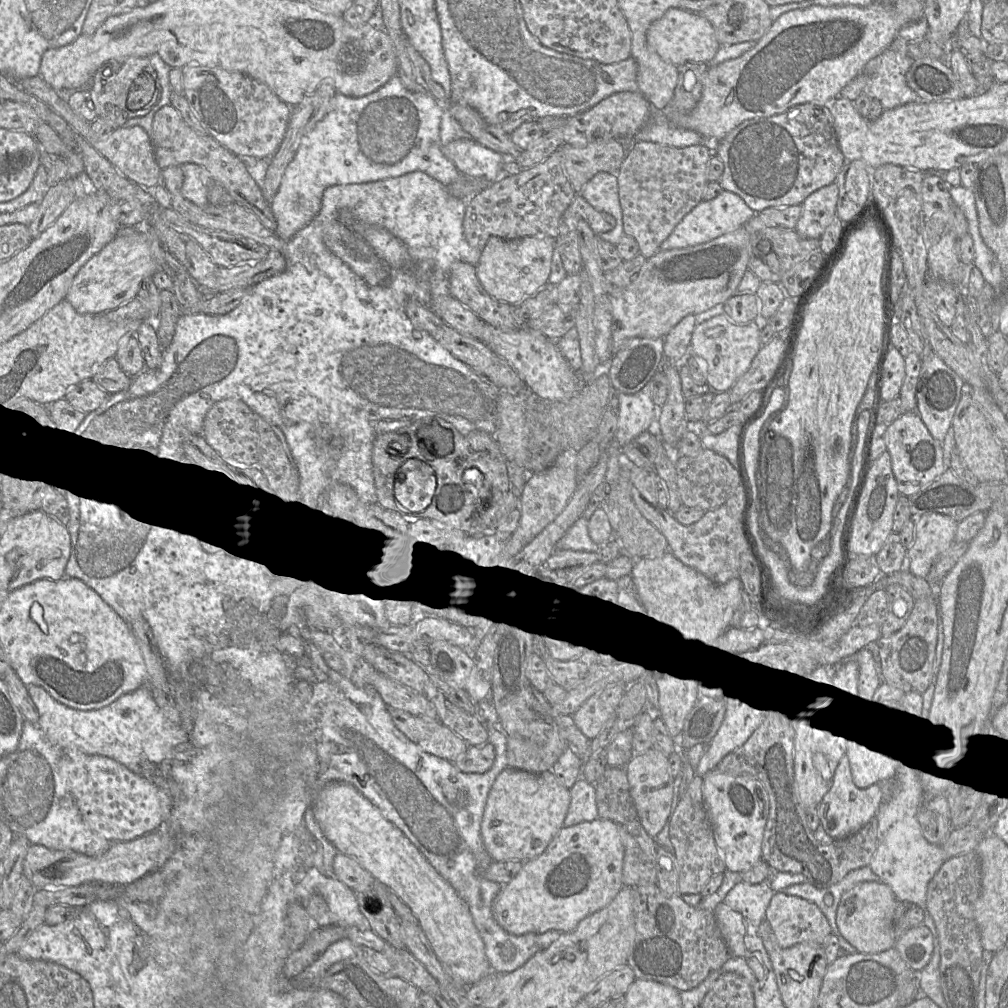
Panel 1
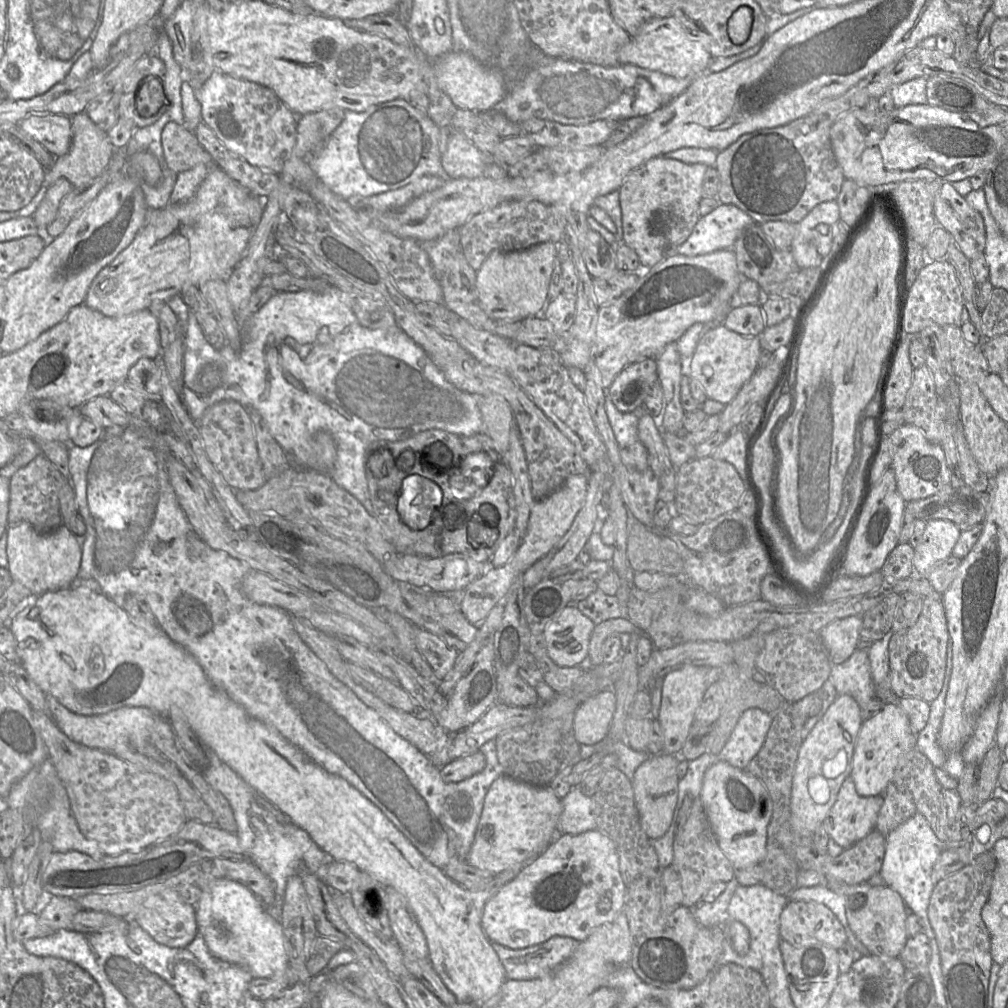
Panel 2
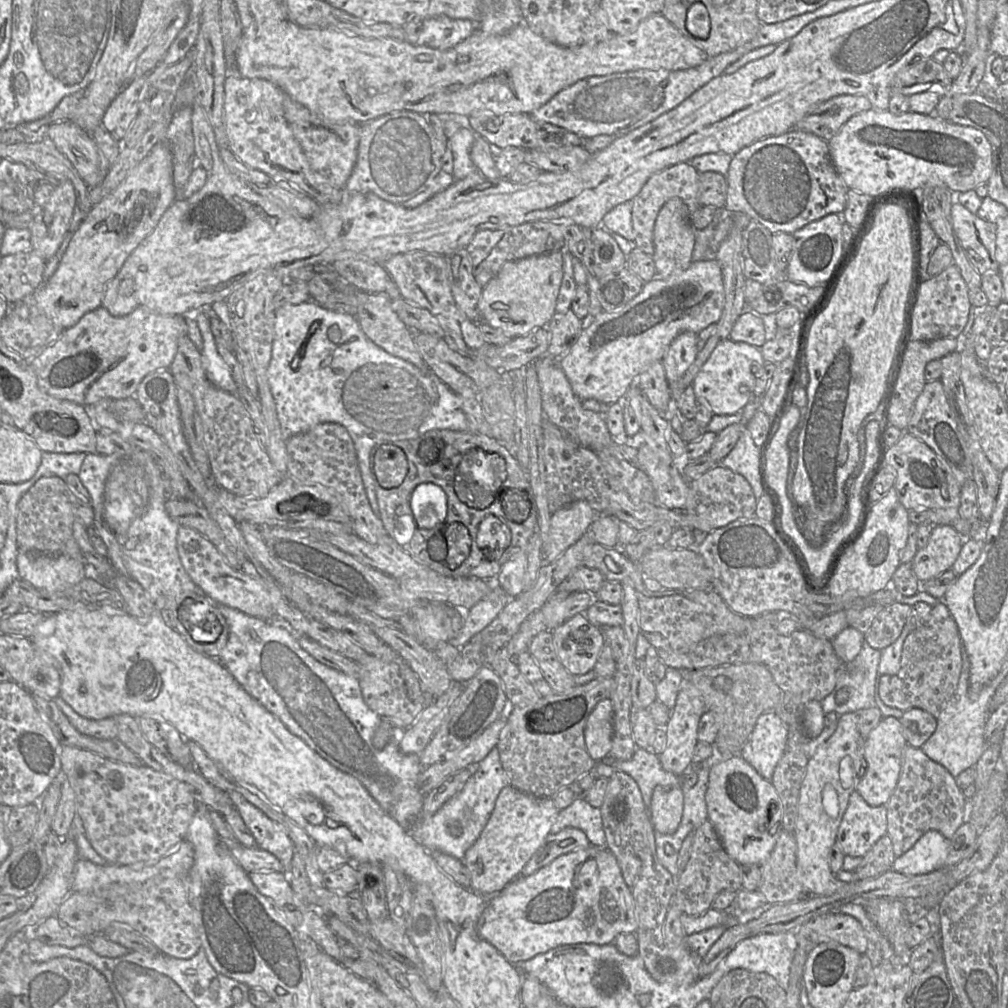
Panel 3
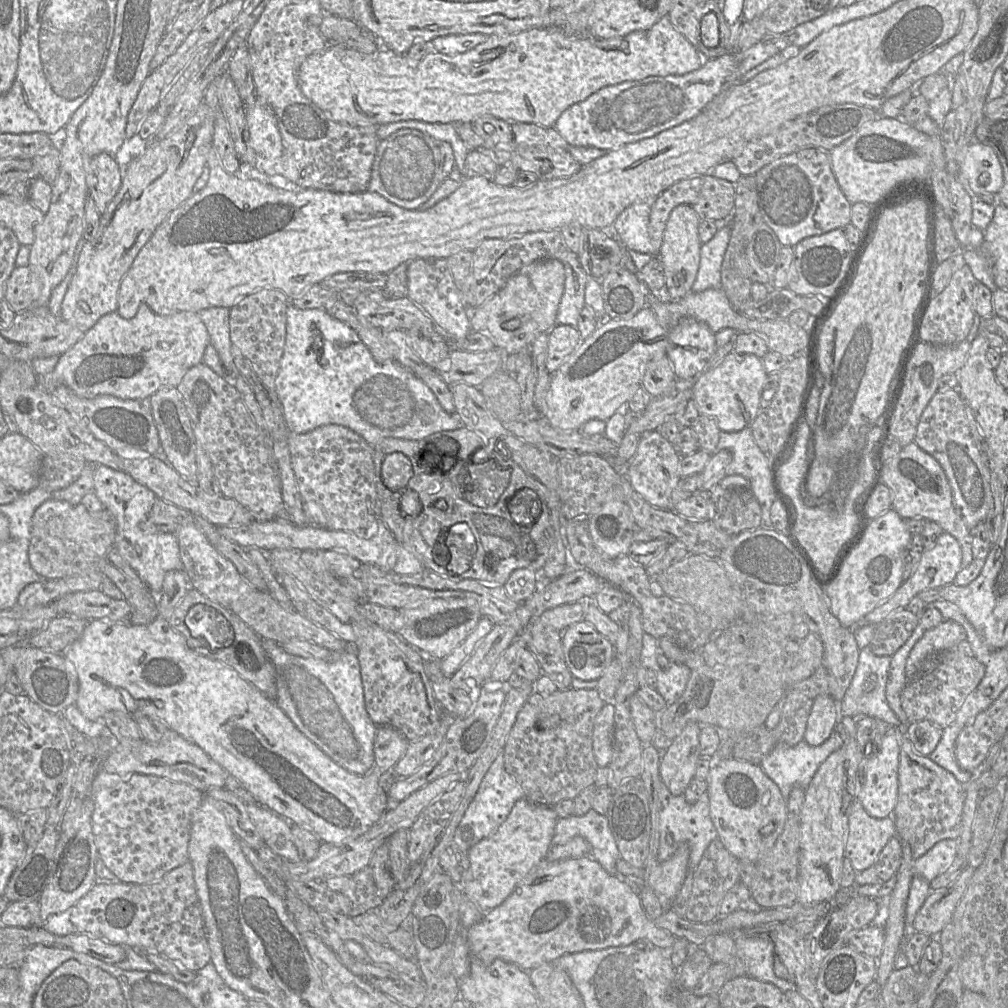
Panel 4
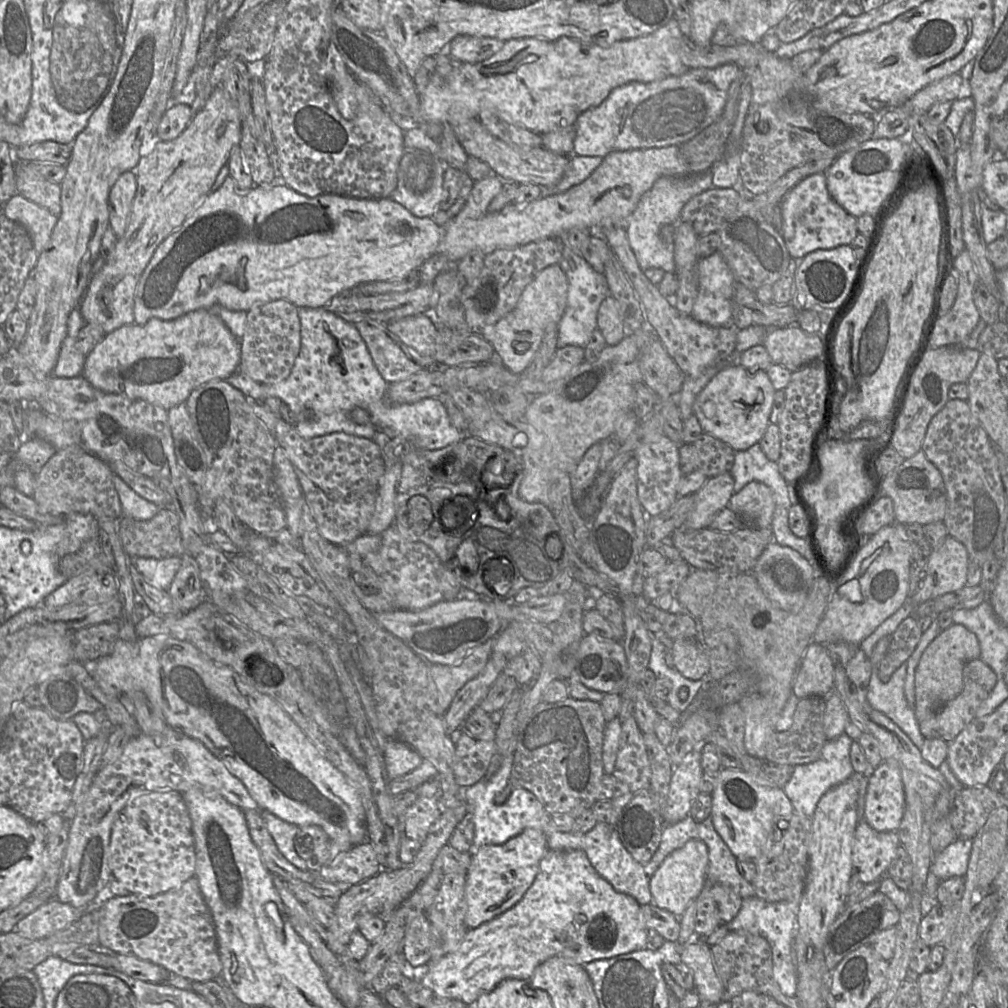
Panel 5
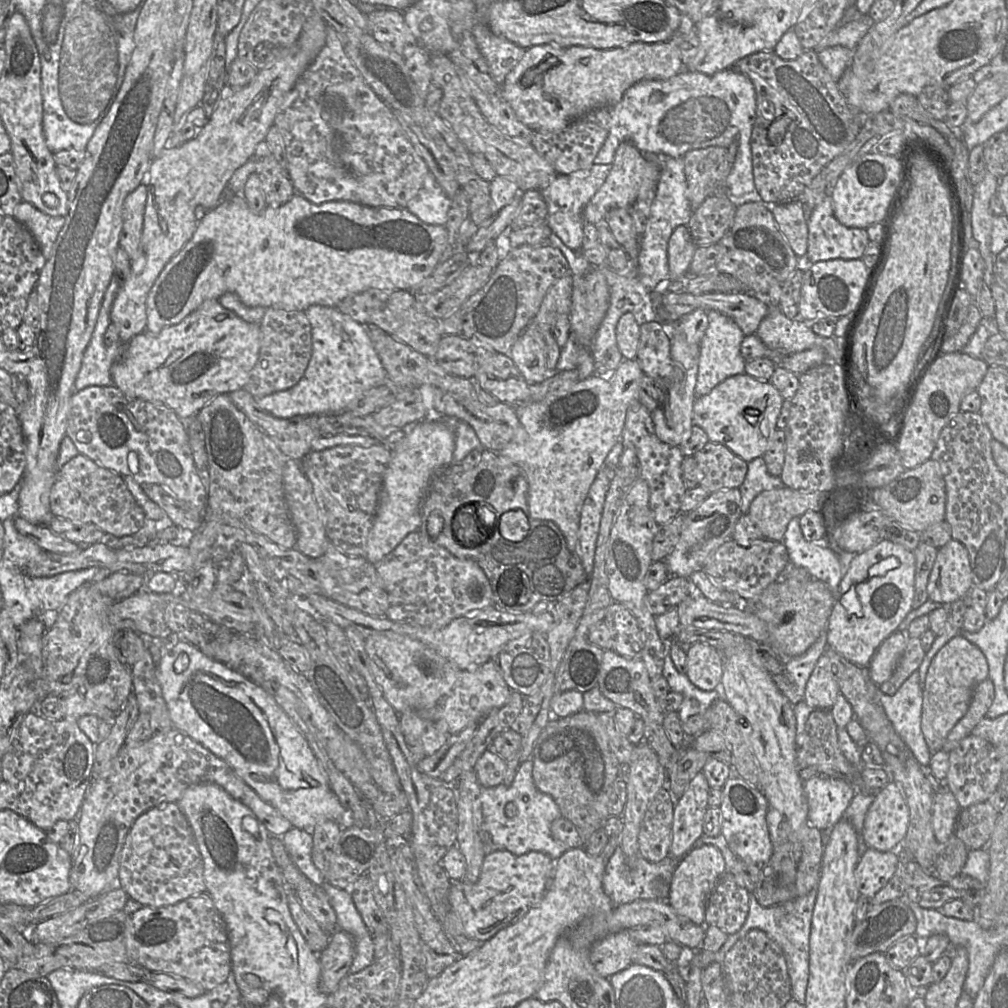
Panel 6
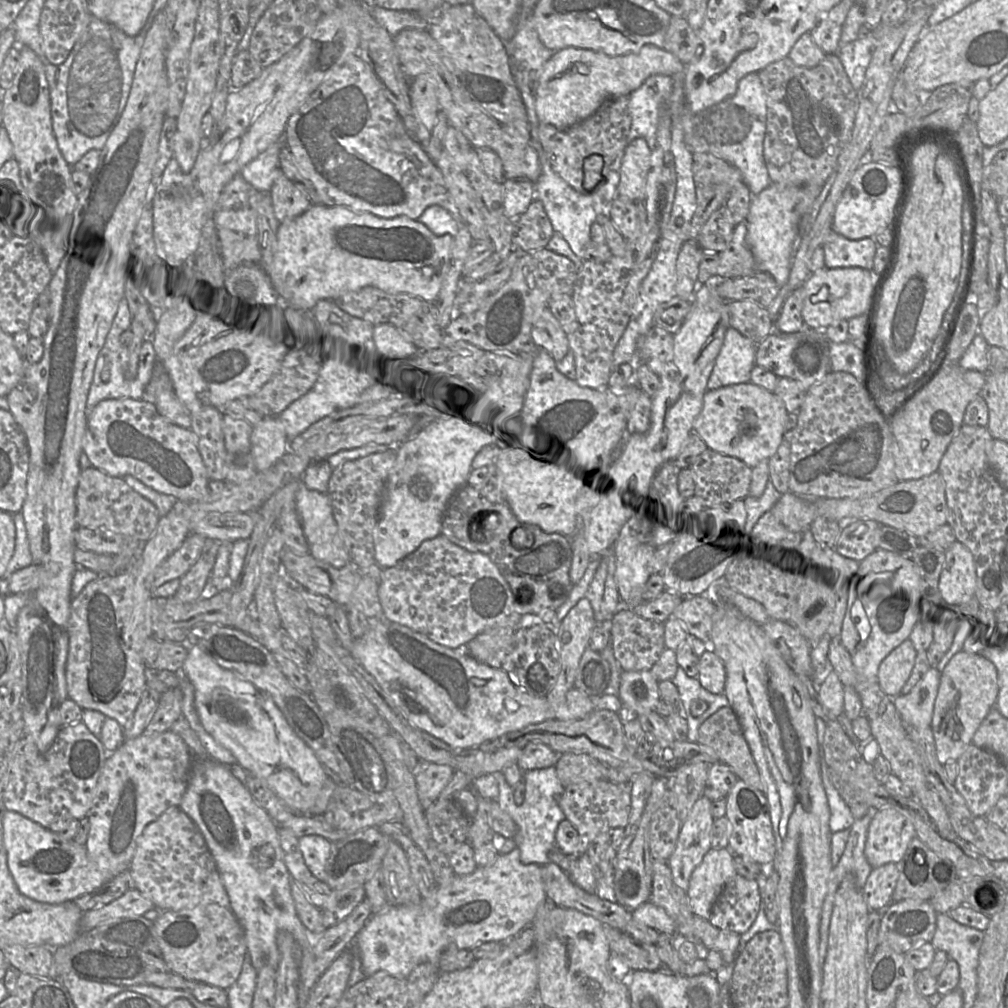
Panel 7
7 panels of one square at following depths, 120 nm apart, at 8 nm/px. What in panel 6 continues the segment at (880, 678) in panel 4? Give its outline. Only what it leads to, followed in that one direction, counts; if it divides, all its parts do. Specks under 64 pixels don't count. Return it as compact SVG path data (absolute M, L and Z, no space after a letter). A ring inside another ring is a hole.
M913 672L893 695L886 695L877 689L878 701L896 732L911 749L918 762L928 767L932 752L930 751L921 728L921 714L923 704L923 685L919 673Z

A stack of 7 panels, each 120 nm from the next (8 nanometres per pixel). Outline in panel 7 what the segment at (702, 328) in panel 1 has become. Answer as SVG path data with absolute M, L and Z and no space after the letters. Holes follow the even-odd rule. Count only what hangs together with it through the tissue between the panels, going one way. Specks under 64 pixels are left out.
M752 382L734 384L704 394L702 410L694 422L694 432L709 449L735 457L754 468L776 453L784 439L788 414L783 401L774 392Z

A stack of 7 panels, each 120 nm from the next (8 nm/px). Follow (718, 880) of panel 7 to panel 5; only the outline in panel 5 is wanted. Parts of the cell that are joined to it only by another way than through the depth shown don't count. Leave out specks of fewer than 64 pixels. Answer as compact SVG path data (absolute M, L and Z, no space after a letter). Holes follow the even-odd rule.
M689 840L670 854L650 879L650 892L654 905L680 917L687 905L697 898L708 882L706 869L709 855L707 845L701 840Z

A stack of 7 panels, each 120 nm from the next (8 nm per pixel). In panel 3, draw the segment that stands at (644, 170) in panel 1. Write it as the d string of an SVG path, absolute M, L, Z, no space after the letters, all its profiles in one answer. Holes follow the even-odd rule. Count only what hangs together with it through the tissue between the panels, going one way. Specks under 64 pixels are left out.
M679 163L677 165L674 165L668 169L665 169L655 175L653 175L643 186L643 188L641 189L641 191L635 196L635 198L631 201L632 204L632 226L633 226L633 231L634 231L634 244L636 245L635 248L639 248L641 249L645 254L654 257L654 253L655 253L655 245L654 245L654 226L655 226L655 222L657 219L657 216L661 210L661 208L664 206L664 204L666 204L670 199L673 198L679 198L681 199L688 207L690 214L691 214L691 222L692 222L692 215L694 214L694 212L696 212L702 205L699 202L699 181L700 181L700 173L694 168L692 167L689 163Z

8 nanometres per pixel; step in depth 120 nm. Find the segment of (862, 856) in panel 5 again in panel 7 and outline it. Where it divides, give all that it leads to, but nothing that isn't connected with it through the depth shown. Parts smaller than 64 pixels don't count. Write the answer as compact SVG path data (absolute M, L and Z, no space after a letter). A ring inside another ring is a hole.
M896 864L872 869L860 890L869 912L881 912L892 902L892 895L898 879Z

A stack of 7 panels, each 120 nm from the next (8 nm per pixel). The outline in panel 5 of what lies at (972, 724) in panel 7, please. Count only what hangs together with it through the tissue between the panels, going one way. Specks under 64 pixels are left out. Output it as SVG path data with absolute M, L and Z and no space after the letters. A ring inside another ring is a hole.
M953 623L943 629L921 655L915 670L915 714L918 722L934 716L963 689L963 669L971 660L980 659L981 649L975 634L965 626Z

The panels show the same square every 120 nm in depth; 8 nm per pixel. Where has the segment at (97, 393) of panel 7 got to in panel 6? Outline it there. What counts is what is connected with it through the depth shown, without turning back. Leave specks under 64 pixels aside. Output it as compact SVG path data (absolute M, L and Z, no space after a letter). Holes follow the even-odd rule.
M114 275L101 303L91 340L84 352L81 368L75 380L75 390L88 386L113 385L110 370L120 358L126 343L118 341L108 345L104 340L104 334L111 324L111 306L120 286L118 277Z

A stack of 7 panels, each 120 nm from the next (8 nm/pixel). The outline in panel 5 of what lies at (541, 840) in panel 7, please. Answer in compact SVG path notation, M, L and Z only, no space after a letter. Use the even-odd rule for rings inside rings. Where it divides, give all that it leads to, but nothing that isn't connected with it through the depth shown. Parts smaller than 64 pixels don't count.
M513 754L505 756L499 769L489 779L483 779L469 786L465 791L465 801L468 811L472 814L474 837L470 846L470 852L488 844L503 844L509 839L519 835L526 828L534 828L544 833L549 850L558 850L558 845L552 845L550 831L554 822L551 815L544 809L536 796L525 788L513 787L510 783ZM510 788L511 792L505 803L496 804L495 797L504 789Z

